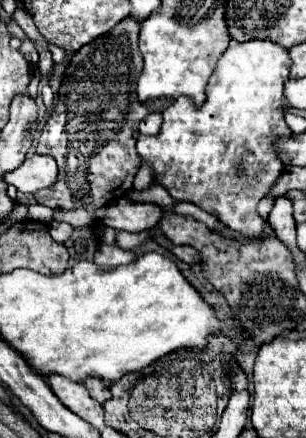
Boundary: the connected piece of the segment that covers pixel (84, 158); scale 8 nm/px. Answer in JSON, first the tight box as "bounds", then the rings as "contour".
{"bounds":[35,16,173,210],"contour":[[[129,16],[73,54],[59,88],[59,100],[37,144],[37,154],[55,158],[59,178],[53,186],[35,192],[37,204],[53,204],[61,210],[97,210],[131,190],[141,166],[135,150],[137,124],[151,112],[163,112],[173,102],[171,98],[141,102],[135,96],[135,84],[143,70],[139,30],[141,24]]]}

